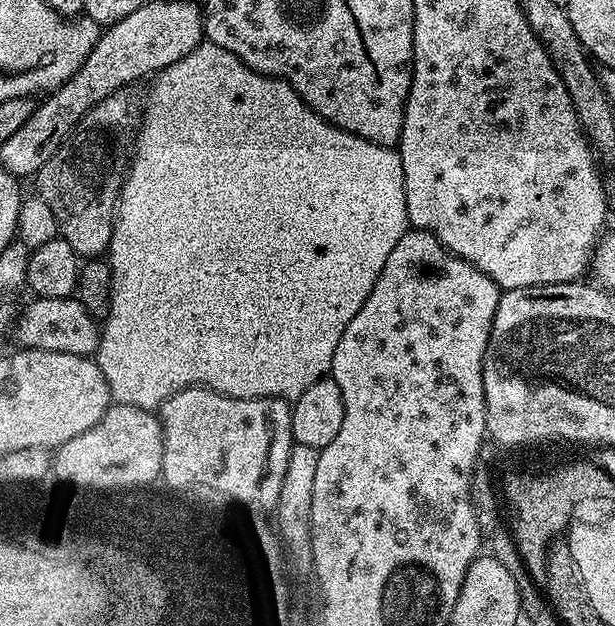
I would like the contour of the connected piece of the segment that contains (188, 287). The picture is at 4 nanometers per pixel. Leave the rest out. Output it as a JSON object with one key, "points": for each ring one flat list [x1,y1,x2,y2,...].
{"points":[[205,40,201,45,196,46,183,60,171,64,167,69,152,79,153,87,147,94,147,105,143,110,143,121,139,127,139,133,135,138,135,149,131,154,131,161,127,166,127,177,125,185,121,187,117,196,117,209,113,215,113,231,111,232,111,244,107,251,107,261,113,273,113,283,111,284,111,304,109,312,103,319,100,327,101,339,97,345,95,361,103,372,105,379,109,381,109,393,120,405,138,406,140,410,156,411,161,403,165,402,175,392,185,390,189,386,207,386,211,390,218,390,221,394,226,394,232,398,283,398,295,400,311,384,315,384,323,377,326,377,333,369,333,357,335,348,339,348,339,336,351,324,351,319,359,308,371,296,375,288,375,280,383,272,383,264,387,264,387,256,399,244,401,237,406,230,410,229,409,213,407,212,407,192,405,191,405,177,403,176,403,160,400,153,392,146,380,146,371,140,363,140,357,134,347,132,343,128,327,121,323,116,319,116,310,106,291,88,291,84,283,78,274,78,272,74,260,74,259,72,245,66,227,48,219,48,219,44]]}

